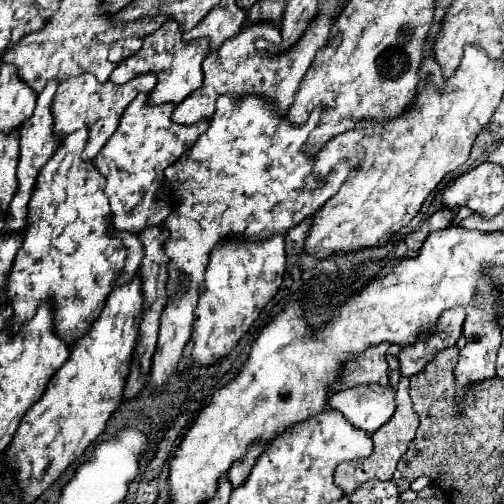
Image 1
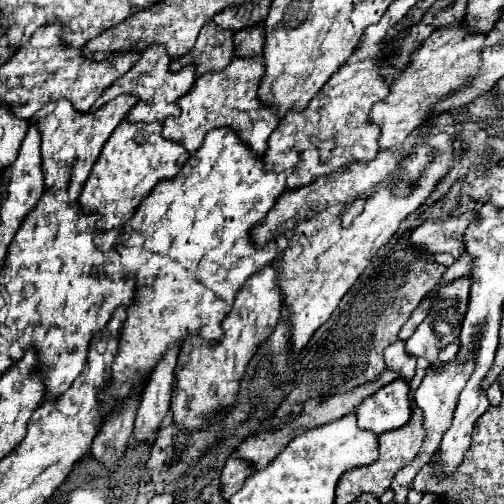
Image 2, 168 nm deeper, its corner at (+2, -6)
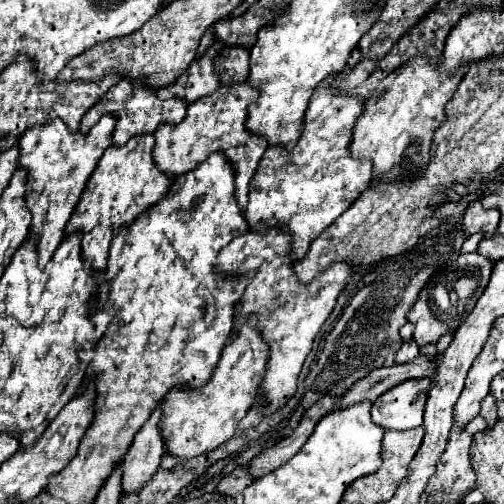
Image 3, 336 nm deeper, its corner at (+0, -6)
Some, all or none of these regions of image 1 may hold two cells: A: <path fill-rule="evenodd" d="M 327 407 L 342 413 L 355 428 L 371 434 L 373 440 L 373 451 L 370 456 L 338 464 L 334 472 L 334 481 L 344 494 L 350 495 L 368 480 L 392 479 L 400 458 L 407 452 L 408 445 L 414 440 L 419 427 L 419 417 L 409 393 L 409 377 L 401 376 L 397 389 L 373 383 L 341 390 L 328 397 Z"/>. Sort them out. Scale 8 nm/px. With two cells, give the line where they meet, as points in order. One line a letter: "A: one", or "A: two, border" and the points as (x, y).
A: two, border (395, 389), (395, 409), (392, 415), (371, 434)

